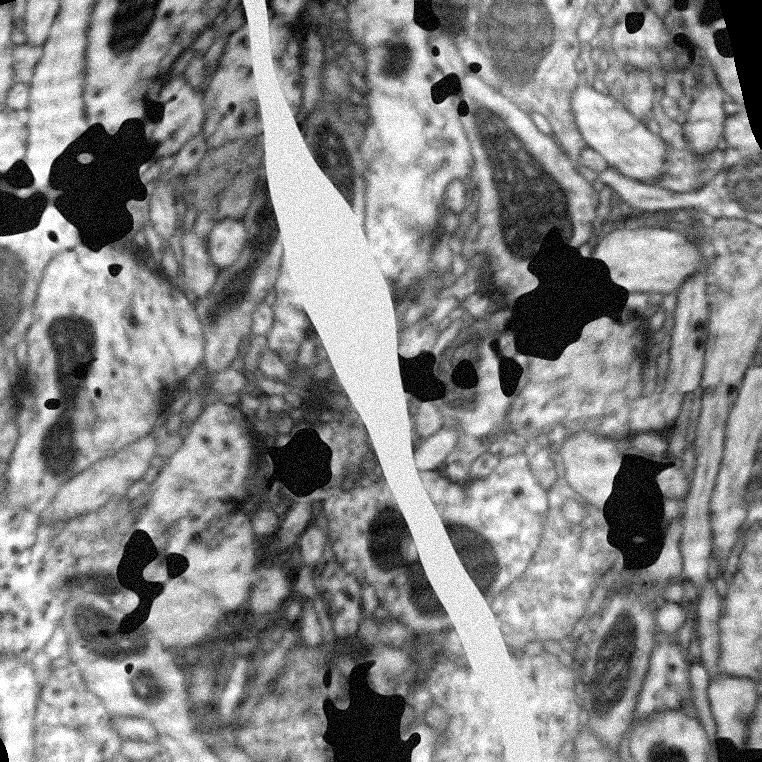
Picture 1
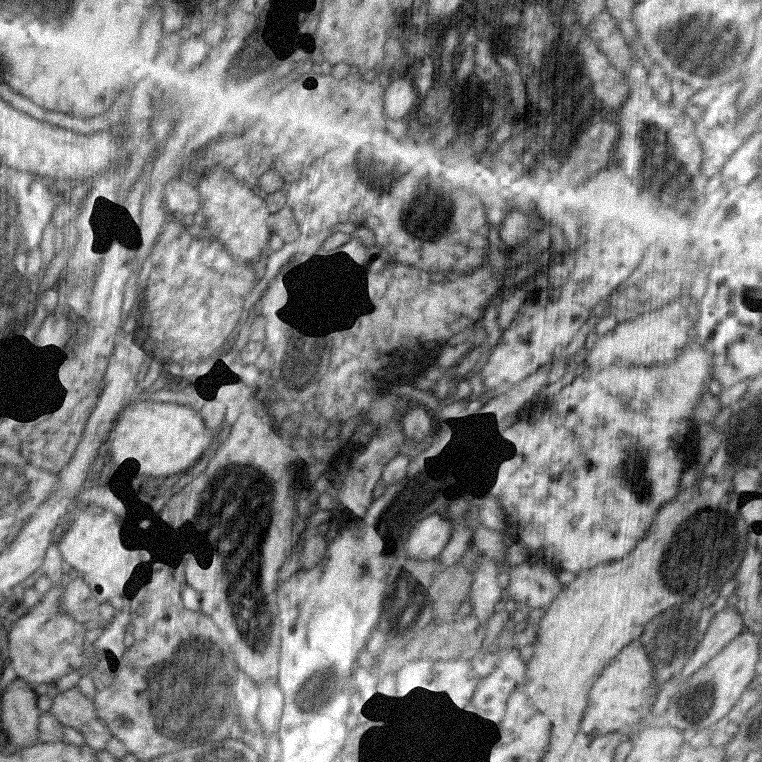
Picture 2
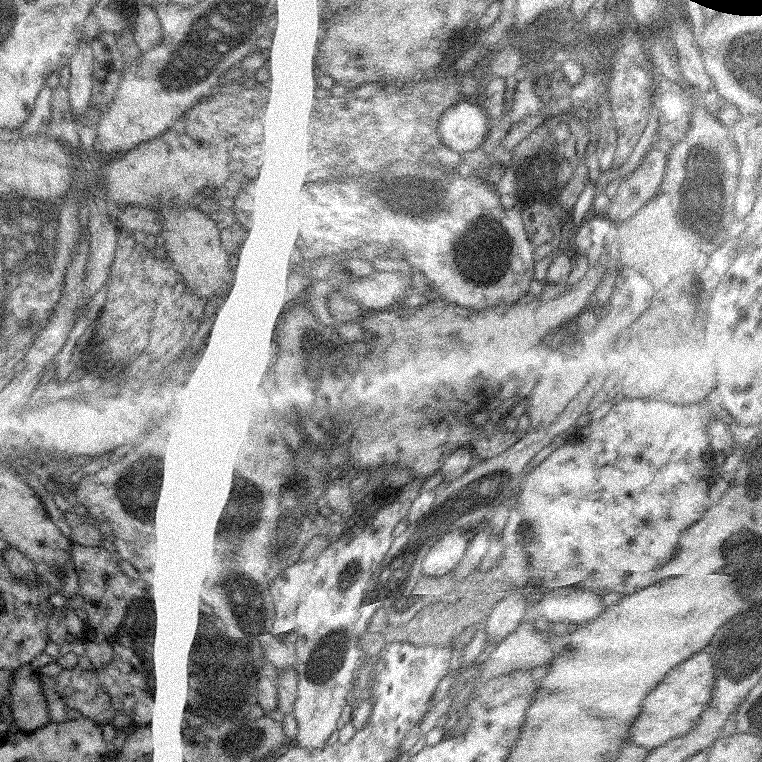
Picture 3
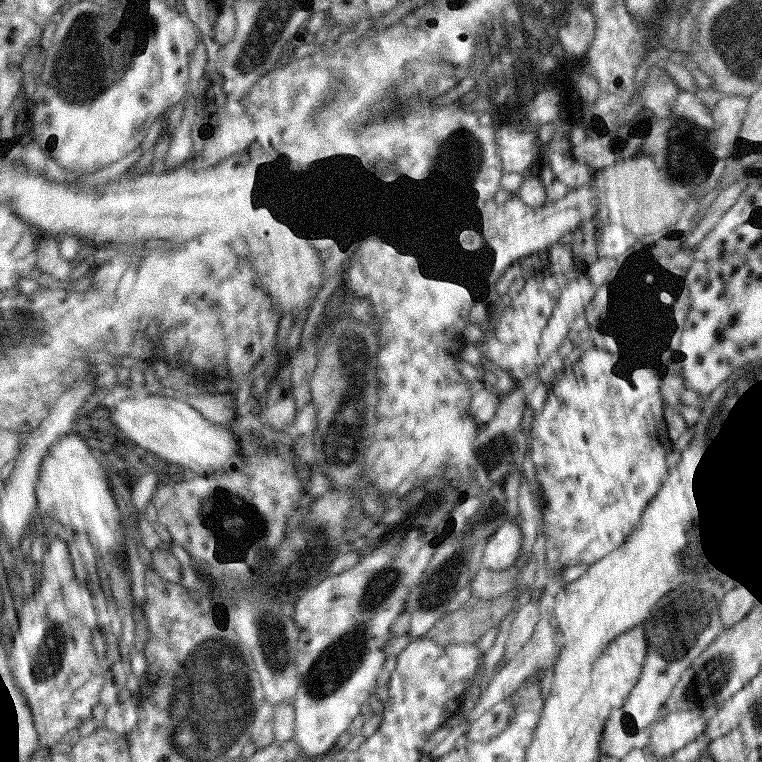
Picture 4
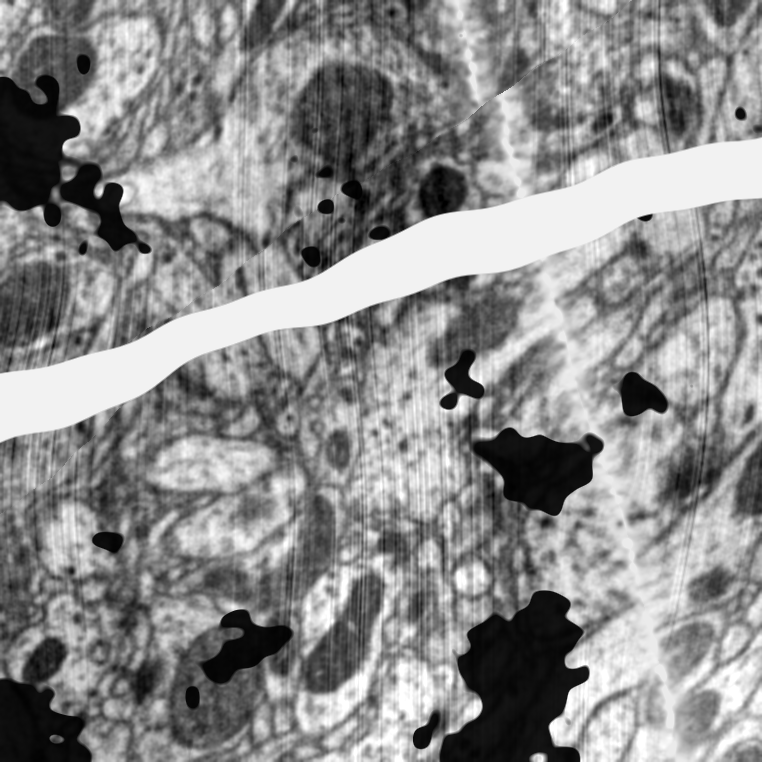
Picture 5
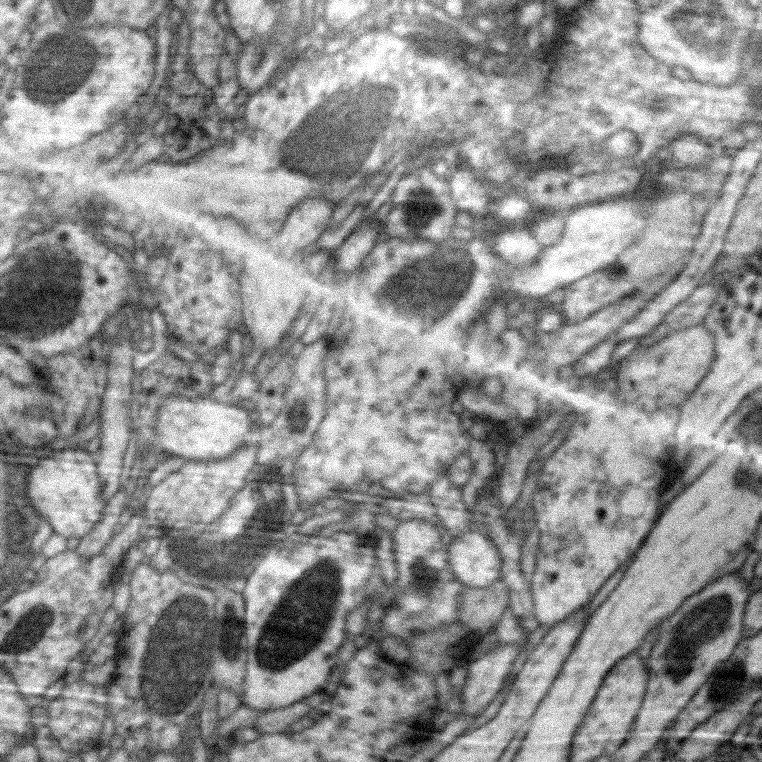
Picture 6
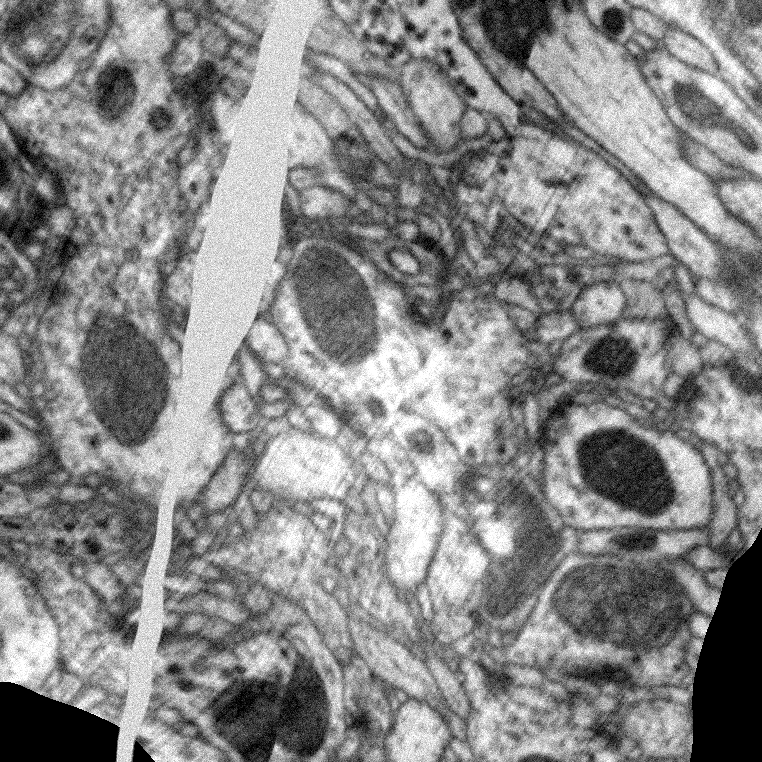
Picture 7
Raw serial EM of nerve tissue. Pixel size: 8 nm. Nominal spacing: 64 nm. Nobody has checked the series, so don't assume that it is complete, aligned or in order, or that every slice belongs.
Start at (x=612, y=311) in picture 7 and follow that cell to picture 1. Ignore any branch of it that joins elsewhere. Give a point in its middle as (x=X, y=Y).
(x=224, y=242)

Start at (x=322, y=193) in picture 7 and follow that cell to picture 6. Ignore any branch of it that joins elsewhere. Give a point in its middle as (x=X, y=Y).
(x=517, y=247)

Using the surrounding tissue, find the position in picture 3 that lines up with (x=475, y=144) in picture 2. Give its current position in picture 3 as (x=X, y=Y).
(x=553, y=177)

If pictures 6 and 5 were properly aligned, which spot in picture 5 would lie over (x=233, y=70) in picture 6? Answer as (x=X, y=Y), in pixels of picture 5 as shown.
(x=239, y=25)

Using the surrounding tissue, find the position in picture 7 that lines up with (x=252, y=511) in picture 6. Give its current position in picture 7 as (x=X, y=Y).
(x=493, y=509)

